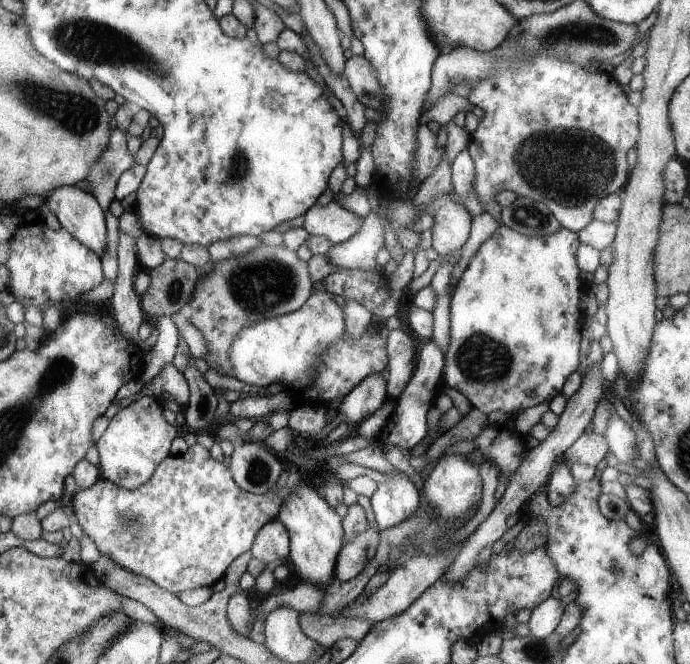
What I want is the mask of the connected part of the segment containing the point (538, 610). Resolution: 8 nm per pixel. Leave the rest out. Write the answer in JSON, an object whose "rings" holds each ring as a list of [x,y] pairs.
{"rings":[[[553,597],[540,602],[540,605],[532,610],[530,622],[528,622],[529,637],[544,640],[553,634],[562,619],[565,606],[558,598]]]}

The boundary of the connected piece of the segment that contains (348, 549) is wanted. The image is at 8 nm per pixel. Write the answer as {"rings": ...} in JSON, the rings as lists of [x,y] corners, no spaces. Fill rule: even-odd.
{"rings":[[[368,526],[362,533],[355,535],[339,554],[338,568],[335,570],[335,579],[347,582],[359,576],[368,561],[367,552],[370,548],[378,549],[381,532]]]}

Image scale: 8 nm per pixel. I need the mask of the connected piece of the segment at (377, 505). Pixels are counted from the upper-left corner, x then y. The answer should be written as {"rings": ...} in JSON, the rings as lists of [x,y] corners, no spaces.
{"rings":[[[394,471],[386,482],[377,484],[370,504],[382,532],[411,518],[420,506],[420,494],[413,482]]]}

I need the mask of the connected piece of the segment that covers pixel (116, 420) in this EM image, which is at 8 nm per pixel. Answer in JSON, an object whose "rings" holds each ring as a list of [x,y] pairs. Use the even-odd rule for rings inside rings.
{"rings":[[[142,396],[127,408],[120,409],[110,419],[108,429],[95,447],[100,460],[98,468],[103,479],[127,490],[135,490],[148,482],[158,464],[171,455],[171,443],[178,437],[175,425],[171,426],[166,422],[163,410],[158,398]]]}

